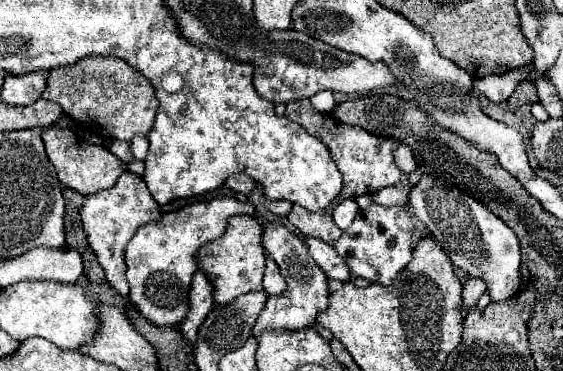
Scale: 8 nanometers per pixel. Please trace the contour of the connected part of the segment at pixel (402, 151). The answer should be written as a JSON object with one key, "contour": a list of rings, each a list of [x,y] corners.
{"contour":[[[405,143],[397,147],[397,151],[395,151],[395,163],[397,163],[397,167],[399,167],[403,173],[413,173],[413,171],[417,171],[417,167],[419,167],[419,163],[417,163],[411,147],[407,147]]]}

